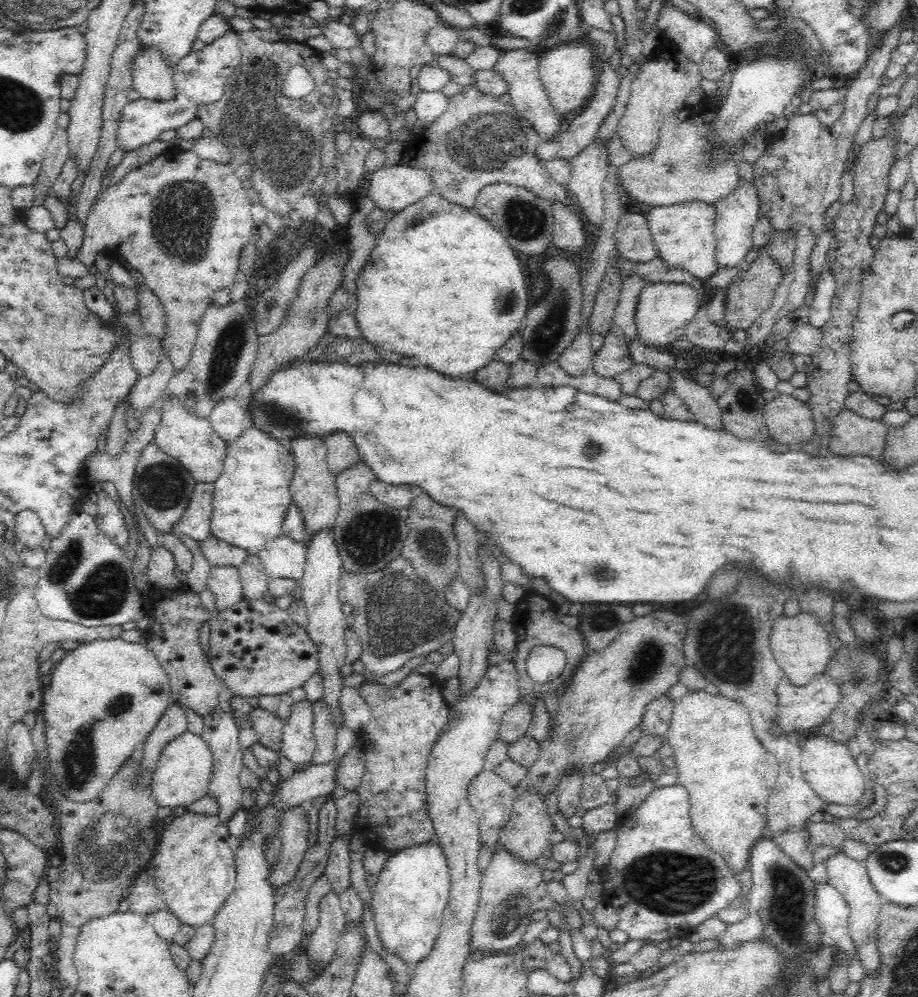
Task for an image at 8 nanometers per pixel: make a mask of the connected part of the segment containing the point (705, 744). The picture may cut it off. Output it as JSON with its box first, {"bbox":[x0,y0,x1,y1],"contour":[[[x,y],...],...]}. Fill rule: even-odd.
{"bbox":[665,689,779,874],"contour":[[[703,689],[688,691],[675,702],[665,742],[673,750],[678,783],[686,787],[690,795],[690,819],[694,831],[710,844],[712,850],[722,854],[732,871],[740,874],[748,869],[750,849],[755,840],[766,832],[768,799],[779,773],[776,757],[768,754],[756,738],[750,715],[742,703],[720,694],[708,694]]]}

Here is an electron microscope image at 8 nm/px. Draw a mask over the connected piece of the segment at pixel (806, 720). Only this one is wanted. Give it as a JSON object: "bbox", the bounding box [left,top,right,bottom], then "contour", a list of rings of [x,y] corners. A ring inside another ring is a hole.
{"bbox":[772,672,842,733],"contour":[[[826,672],[816,674],[816,678],[812,678],[812,681],[805,686],[794,686],[792,682],[788,682],[788,678],[782,678],[778,682],[776,694],[780,698],[778,720],[772,724],[776,733],[810,732],[808,728],[824,722],[832,714],[832,710],[836,710],[840,706],[840,702],[842,702],[840,684]]]}

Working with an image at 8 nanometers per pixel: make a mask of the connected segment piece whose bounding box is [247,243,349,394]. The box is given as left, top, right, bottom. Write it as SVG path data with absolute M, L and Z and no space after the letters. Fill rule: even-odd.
M342 243L340 248L342 249L340 253L332 252L324 255L324 258L317 258L316 264L304 274L298 286L298 294L292 300L292 306L288 308L282 324L269 333L259 336L257 357L247 380L253 394L264 388L264 384L276 370L305 358L305 355L319 344L320 338L329 332L330 316L326 305L332 293L341 286L343 266L349 253L345 243Z

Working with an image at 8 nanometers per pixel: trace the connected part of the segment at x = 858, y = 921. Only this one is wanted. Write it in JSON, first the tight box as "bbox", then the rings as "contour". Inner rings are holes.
{"bbox":[824,851,884,973],"contour":[[[836,851],[828,856],[824,861],[827,872],[828,882],[840,893],[848,906],[849,914],[849,935],[854,939],[856,952],[865,973],[871,973],[880,966],[880,955],[876,946],[877,920],[879,917],[881,904],[884,902],[880,894],[874,890],[869,881],[865,861],[856,861],[856,859],[846,855],[844,851]]]}

